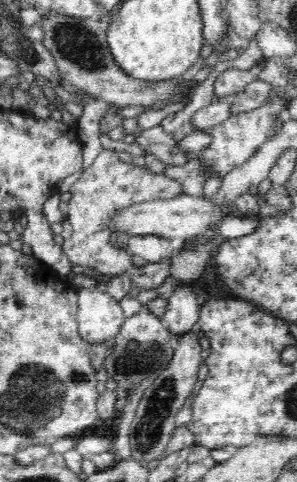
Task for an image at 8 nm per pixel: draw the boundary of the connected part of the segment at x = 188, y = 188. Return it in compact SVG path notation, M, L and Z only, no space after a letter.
M190 156L182 166L167 166L163 173L166 177L174 178L181 183L183 192L190 196L204 196L203 185L207 177L207 169L199 157Z

